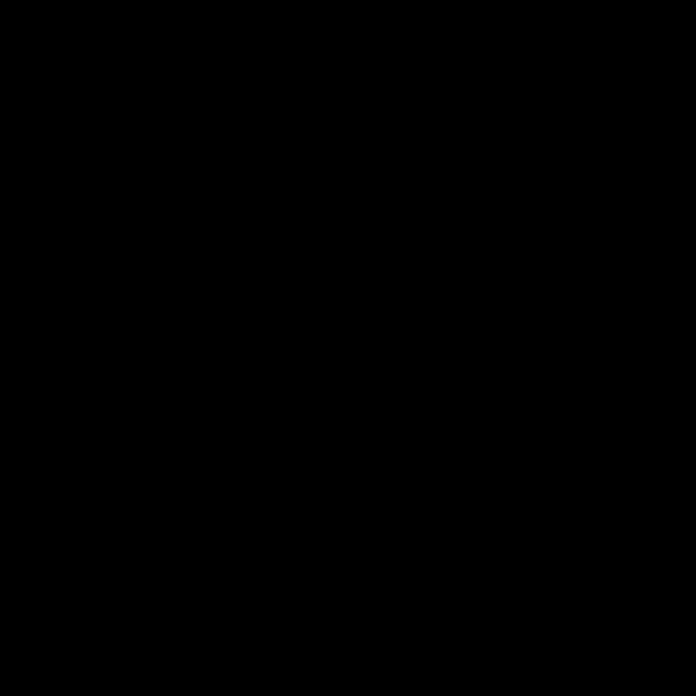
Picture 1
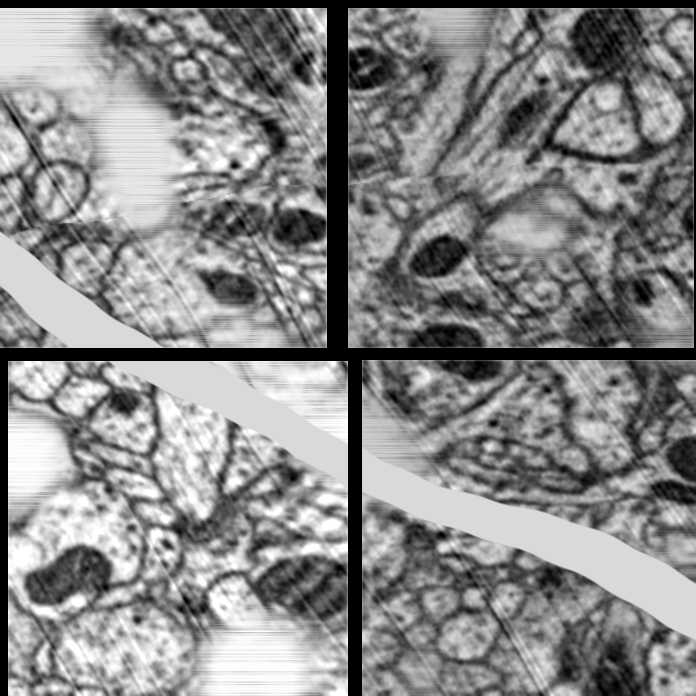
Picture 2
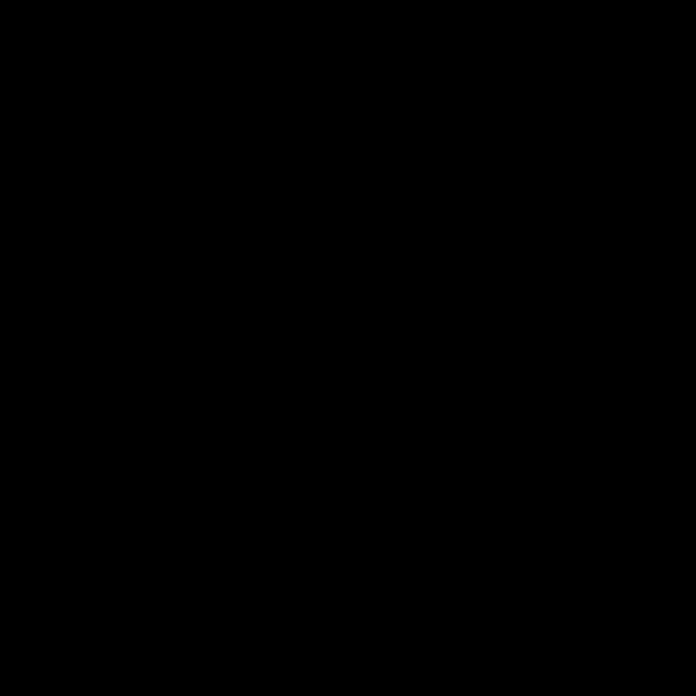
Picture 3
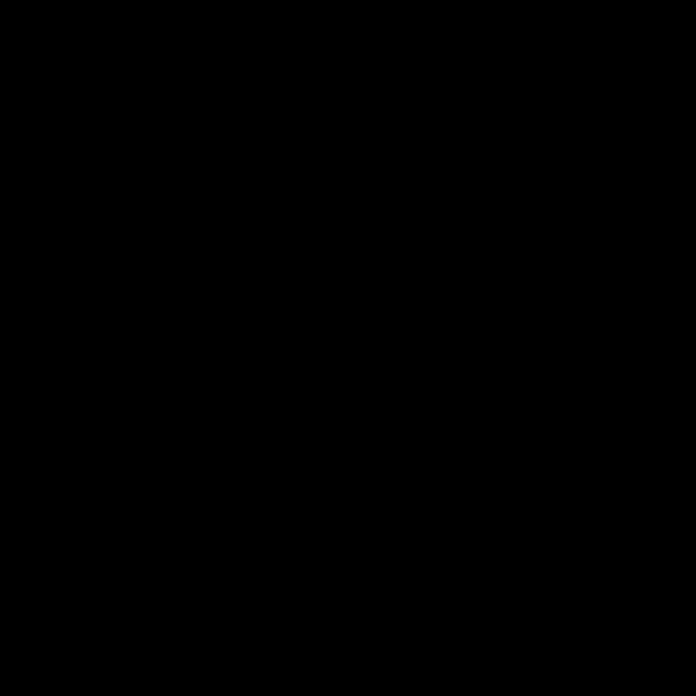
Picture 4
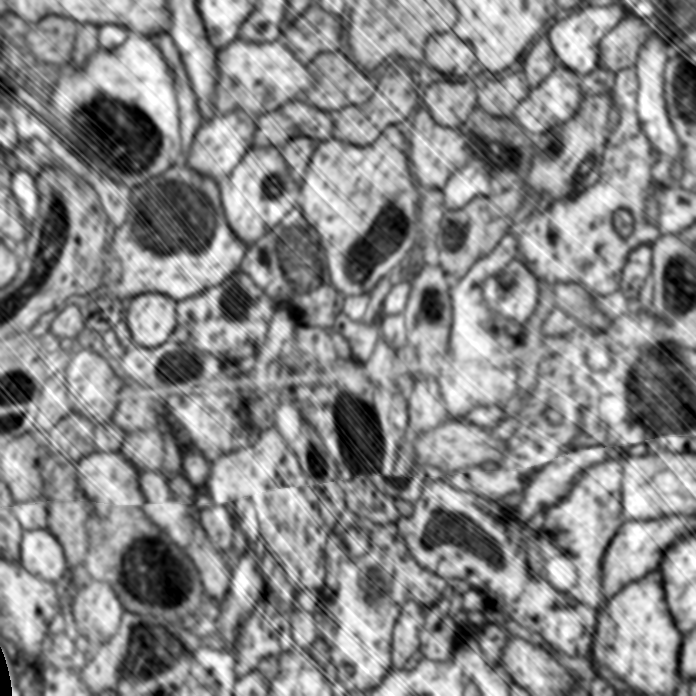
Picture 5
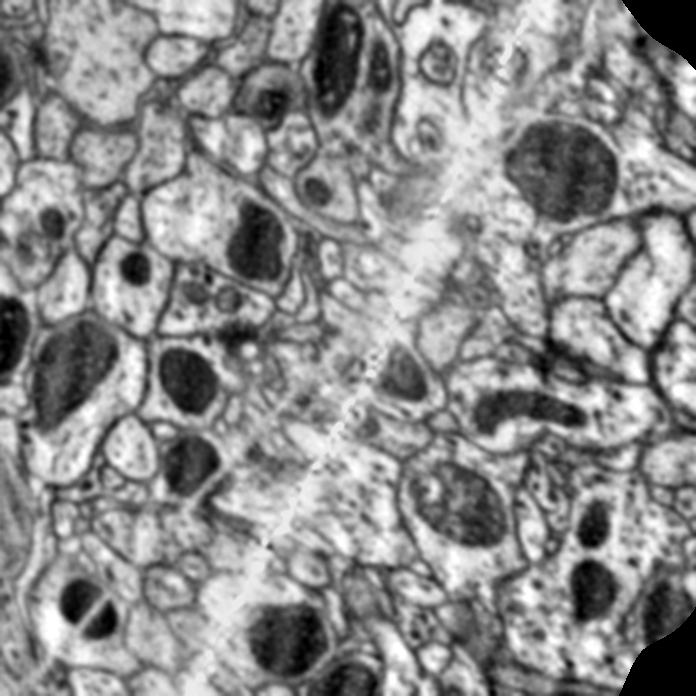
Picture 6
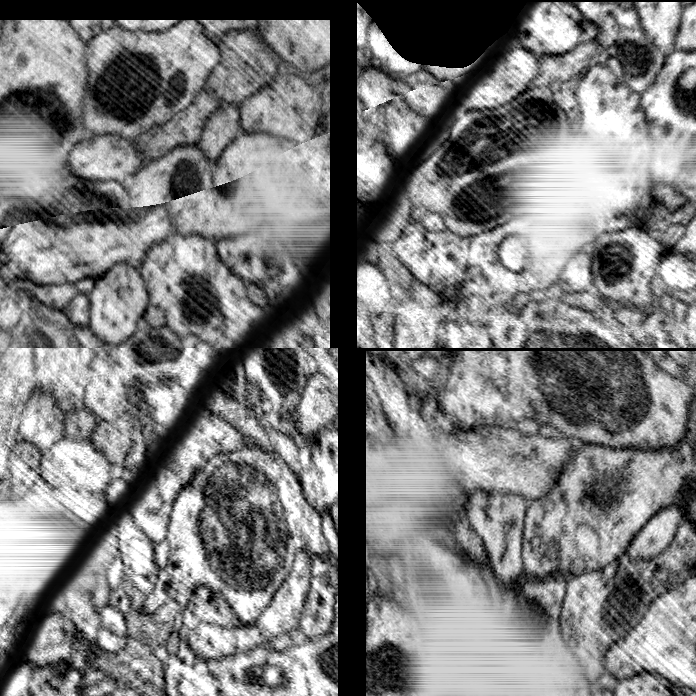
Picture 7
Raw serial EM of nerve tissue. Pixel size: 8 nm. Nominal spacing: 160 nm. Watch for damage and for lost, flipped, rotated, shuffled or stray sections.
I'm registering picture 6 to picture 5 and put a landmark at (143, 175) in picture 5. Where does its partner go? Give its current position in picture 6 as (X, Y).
(30, 342)

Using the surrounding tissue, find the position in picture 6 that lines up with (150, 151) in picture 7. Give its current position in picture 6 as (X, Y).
(80, 282)

